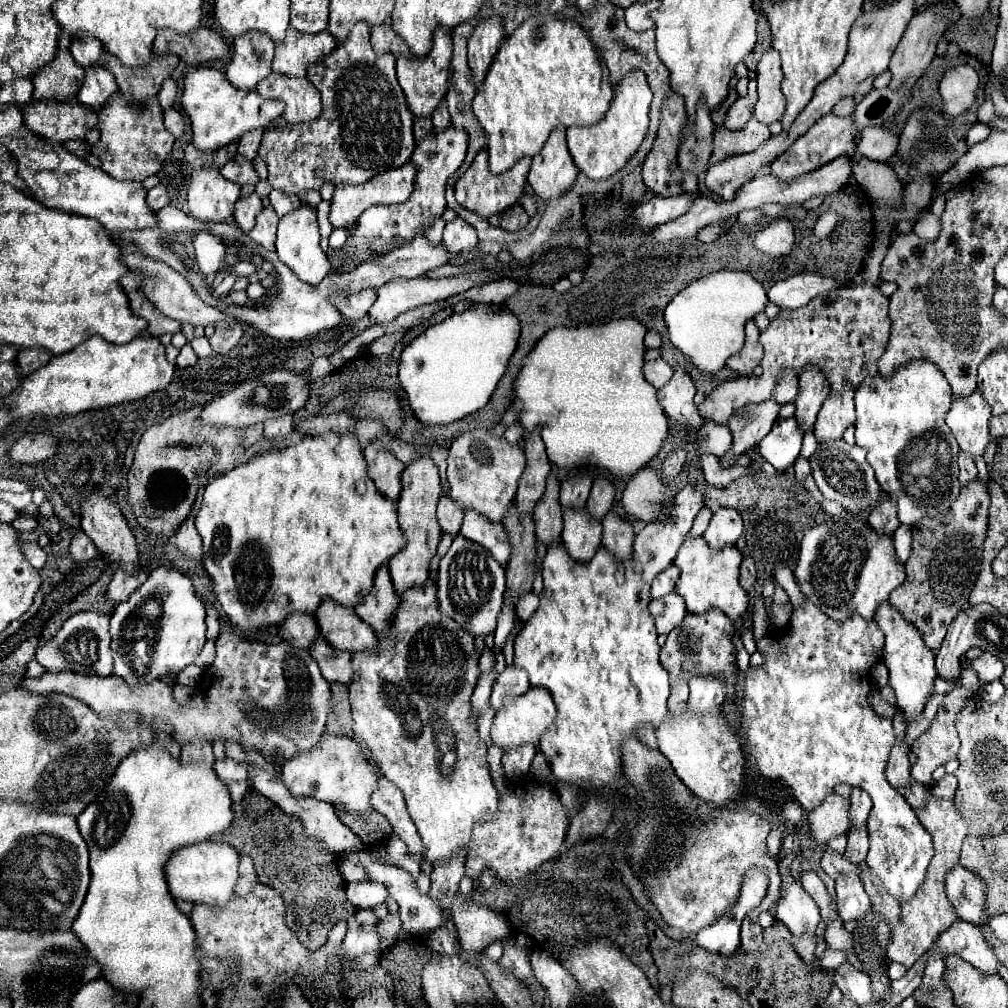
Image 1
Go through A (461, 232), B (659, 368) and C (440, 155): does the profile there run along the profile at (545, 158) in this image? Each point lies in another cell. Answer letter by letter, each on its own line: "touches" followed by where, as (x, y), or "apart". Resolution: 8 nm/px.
A: apart
B: apart
C: apart

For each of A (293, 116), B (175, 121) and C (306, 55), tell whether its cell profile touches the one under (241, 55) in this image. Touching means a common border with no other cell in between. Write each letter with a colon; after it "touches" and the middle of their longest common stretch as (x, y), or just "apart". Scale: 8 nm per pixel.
A: touches (261, 80)
B: apart
C: touches (273, 56)

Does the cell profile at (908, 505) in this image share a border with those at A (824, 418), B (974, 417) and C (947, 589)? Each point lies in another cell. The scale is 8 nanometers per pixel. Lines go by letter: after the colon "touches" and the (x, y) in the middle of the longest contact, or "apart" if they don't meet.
A: touches (854, 406)
B: touches (949, 428)
C: touches (950, 505)

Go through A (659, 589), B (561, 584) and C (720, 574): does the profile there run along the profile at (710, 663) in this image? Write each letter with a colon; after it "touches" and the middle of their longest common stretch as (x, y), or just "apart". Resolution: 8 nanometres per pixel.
A: apart
B: touches (662, 665)
C: touches (713, 608)

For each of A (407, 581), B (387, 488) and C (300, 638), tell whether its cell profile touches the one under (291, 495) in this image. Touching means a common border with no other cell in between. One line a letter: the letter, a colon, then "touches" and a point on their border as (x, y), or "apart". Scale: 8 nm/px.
A: touches (401, 531)
B: touches (374, 482)
C: touches (293, 612)

